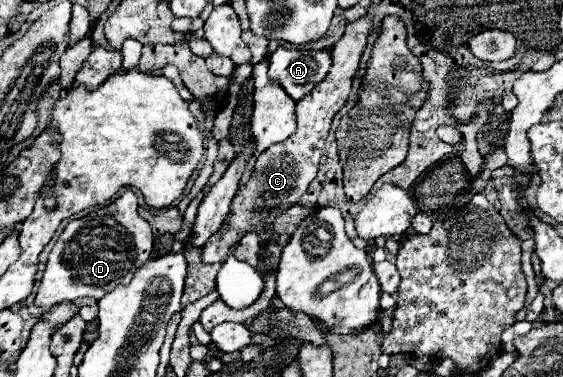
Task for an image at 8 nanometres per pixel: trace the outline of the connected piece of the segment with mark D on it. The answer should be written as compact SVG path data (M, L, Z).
M124 190L124 194L120 198L116 198L114 202L110 202L108 206L102 206L82 218L68 222L68 226L62 230L62 234L58 236L58 240L48 256L46 270L44 270L40 288L34 298L34 306L44 312L62 300L76 300L82 296L100 300L114 286L130 282L130 276L150 258L152 246L154 246L154 234L152 234L150 224L138 214L138 198L132 190Z

